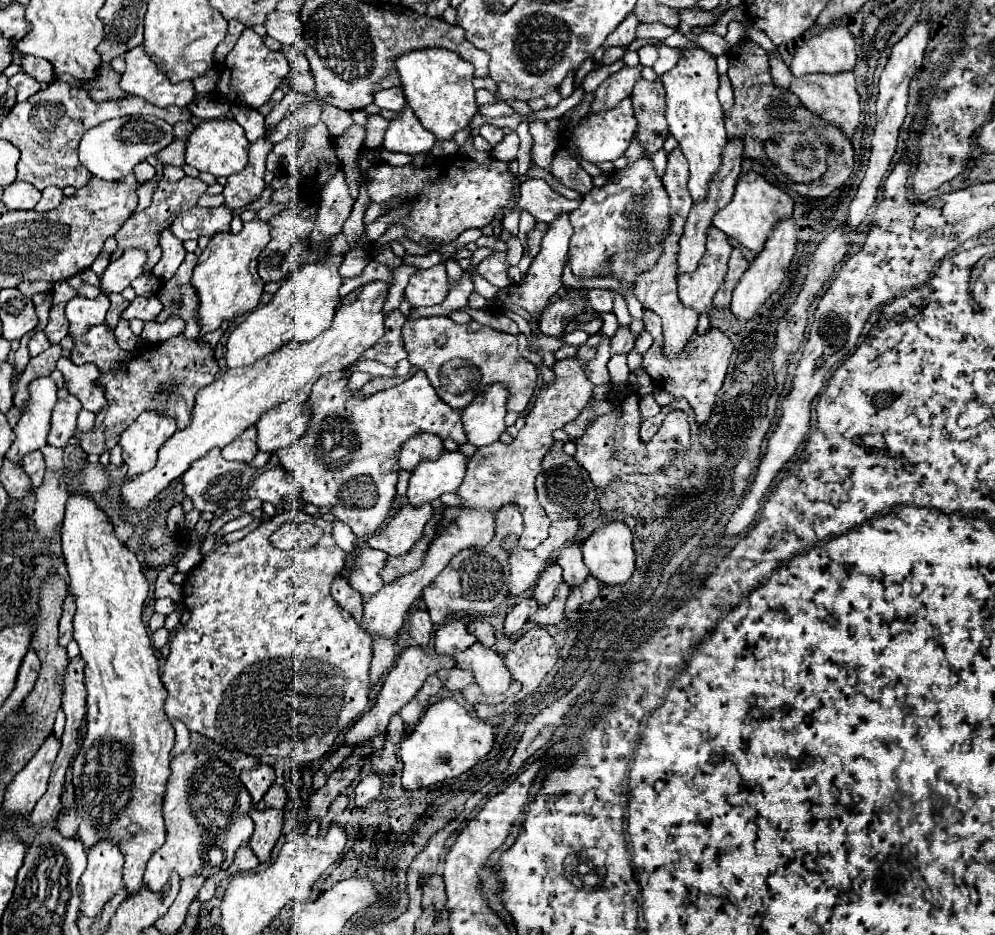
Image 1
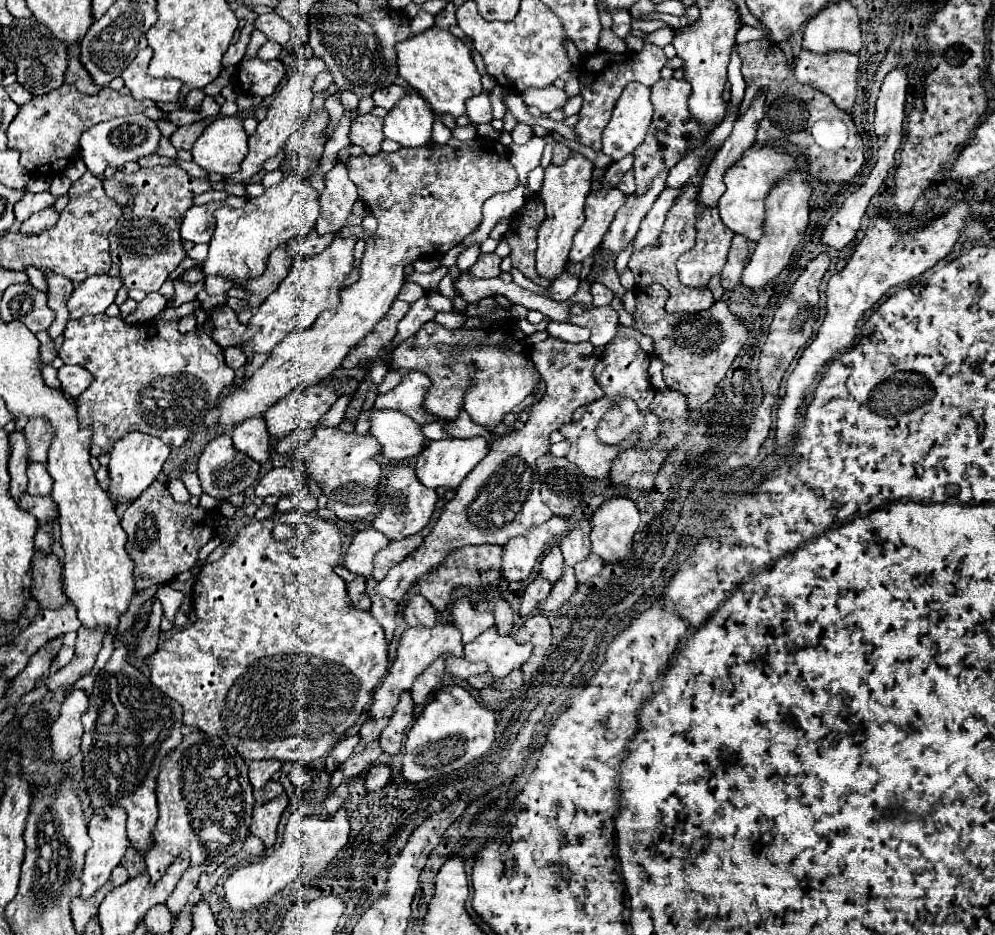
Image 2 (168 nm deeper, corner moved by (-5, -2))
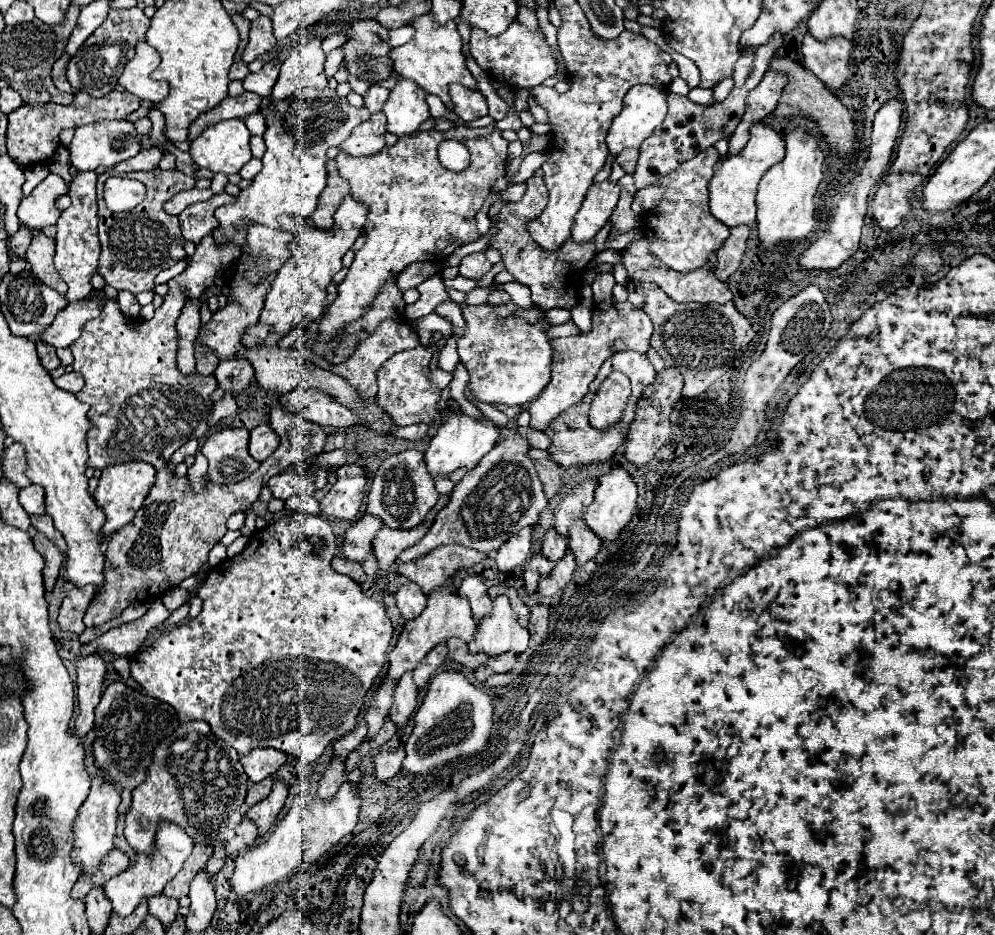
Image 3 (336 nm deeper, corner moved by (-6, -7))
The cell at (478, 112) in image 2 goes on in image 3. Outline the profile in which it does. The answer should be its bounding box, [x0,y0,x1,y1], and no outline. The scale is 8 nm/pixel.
[449,84,487,122]

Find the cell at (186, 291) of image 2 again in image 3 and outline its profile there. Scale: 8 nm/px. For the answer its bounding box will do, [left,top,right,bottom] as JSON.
[69,234,240,470]

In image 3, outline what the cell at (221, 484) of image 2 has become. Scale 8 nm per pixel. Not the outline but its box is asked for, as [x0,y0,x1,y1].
[201,428,259,484]

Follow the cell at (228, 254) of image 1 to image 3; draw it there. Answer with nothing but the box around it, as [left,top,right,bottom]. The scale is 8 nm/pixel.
[215,86,369,246]

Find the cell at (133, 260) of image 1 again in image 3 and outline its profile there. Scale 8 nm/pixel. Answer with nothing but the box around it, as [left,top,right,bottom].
[35,298,101,348]

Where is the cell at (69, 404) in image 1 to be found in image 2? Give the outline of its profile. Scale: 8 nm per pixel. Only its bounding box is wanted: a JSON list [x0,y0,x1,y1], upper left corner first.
[24,417,56,461]

